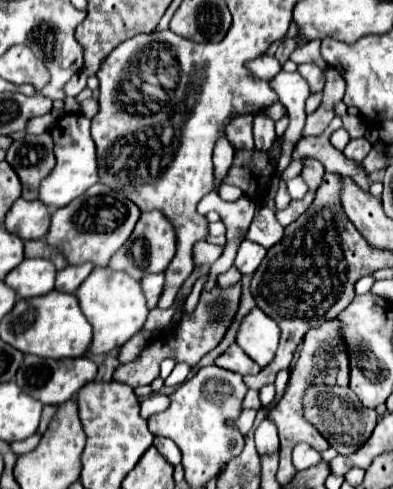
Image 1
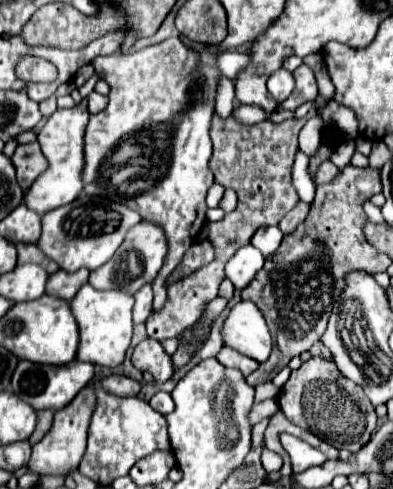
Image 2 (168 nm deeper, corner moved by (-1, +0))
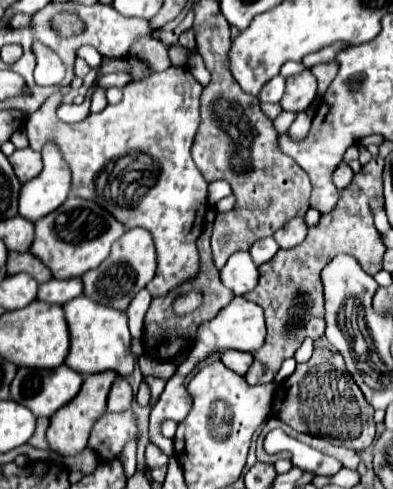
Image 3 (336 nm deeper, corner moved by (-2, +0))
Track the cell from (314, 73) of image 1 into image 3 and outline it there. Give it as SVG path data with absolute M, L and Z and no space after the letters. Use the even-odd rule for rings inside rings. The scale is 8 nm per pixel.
M303 70L301 74L287 78L287 94L281 98L279 104L283 110L301 112L313 104L315 90L317 90L315 76L311 74L311 70Z

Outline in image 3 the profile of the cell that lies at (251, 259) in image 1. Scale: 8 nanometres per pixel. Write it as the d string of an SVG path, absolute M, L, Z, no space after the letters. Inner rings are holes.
M235 252L227 264L221 268L221 280L235 296L243 296L247 290L257 286L259 270L249 252Z

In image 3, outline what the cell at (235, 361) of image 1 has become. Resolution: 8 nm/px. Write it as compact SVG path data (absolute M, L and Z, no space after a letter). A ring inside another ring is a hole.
M227 350L227 352L221 352L219 360L231 368L233 372L245 376L245 372L251 368L253 364L253 354L247 354L247 352L235 352L235 350Z

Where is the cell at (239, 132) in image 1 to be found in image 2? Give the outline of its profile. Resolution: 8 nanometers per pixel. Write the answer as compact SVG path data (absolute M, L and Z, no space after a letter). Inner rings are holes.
M240 104L238 108L236 108L236 112L234 112L234 116L242 122L242 124L258 124L258 122L262 122L268 114L262 110L262 108L258 108L258 106L248 106L248 104Z

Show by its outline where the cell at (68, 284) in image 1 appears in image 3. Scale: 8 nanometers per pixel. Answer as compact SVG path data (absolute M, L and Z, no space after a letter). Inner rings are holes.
M79 276L69 278L69 280L49 280L45 284L39 286L39 294L37 298L43 302L51 302L51 304L67 304L69 300L77 298L83 294L83 282Z

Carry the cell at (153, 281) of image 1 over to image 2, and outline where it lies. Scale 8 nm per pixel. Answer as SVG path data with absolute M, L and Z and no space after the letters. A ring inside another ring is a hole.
M146 284L142 286L136 294L134 294L134 324L142 324L146 322L146 318L152 312L152 286Z

